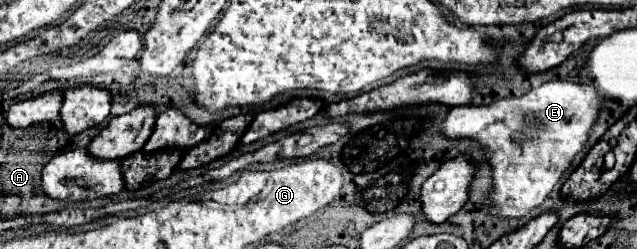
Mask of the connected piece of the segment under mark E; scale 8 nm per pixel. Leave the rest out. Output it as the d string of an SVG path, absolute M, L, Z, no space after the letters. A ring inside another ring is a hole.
M549 80L521 98L505 98L489 106L453 106L443 134L451 138L477 138L487 148L487 158L493 166L491 214L519 218L539 206L569 170L573 158L589 148L589 134L597 124L599 112L601 100L591 84ZM525 134L531 138L515 138L513 144L513 136Z

